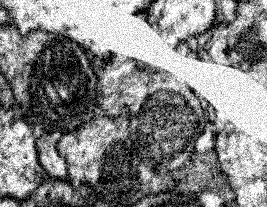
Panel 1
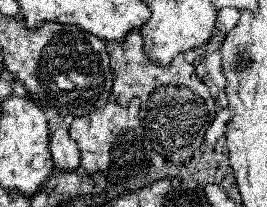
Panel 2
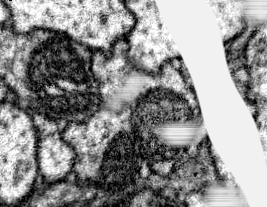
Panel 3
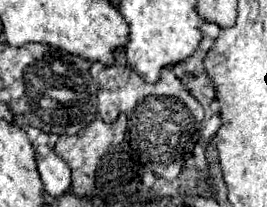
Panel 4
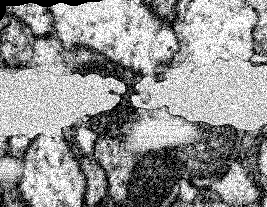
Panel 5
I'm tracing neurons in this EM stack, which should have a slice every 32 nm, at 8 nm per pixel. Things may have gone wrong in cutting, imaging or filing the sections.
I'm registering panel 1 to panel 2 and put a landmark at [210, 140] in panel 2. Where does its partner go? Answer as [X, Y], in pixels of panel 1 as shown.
[202, 153]

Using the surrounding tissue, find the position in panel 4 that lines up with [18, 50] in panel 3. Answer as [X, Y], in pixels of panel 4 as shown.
[9, 63]

